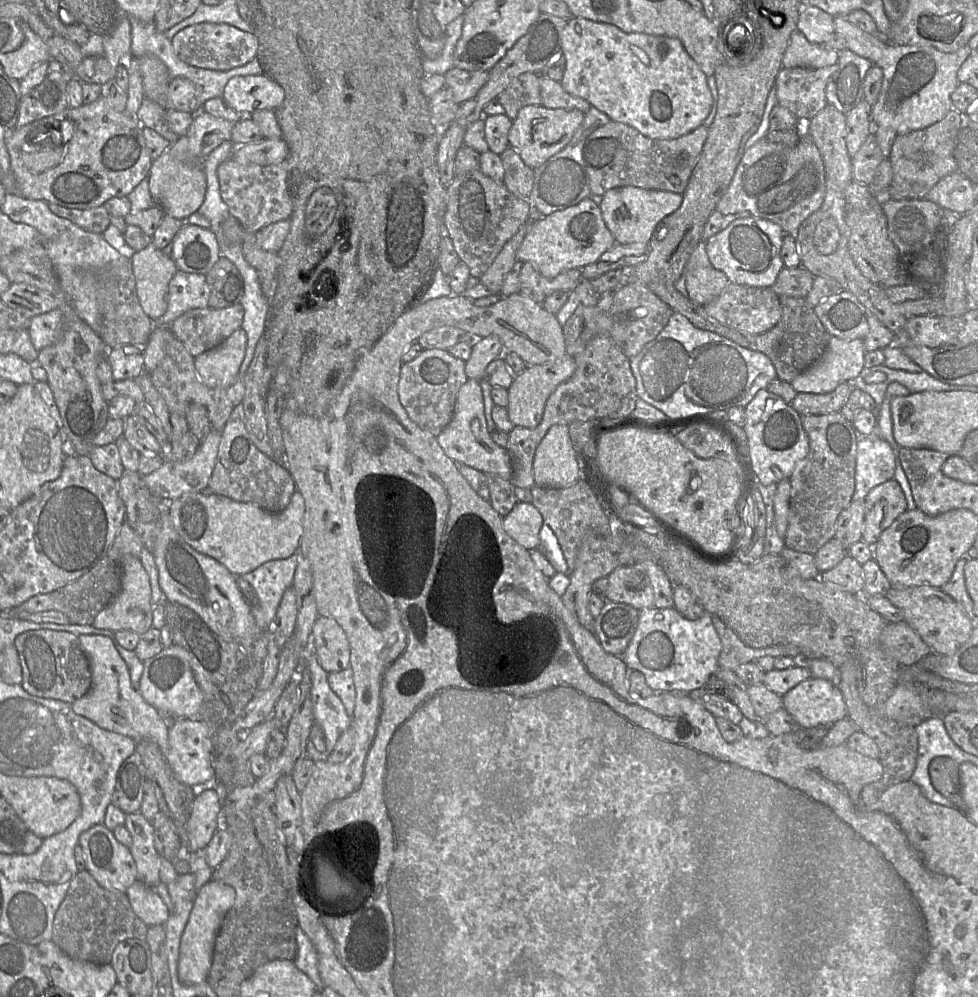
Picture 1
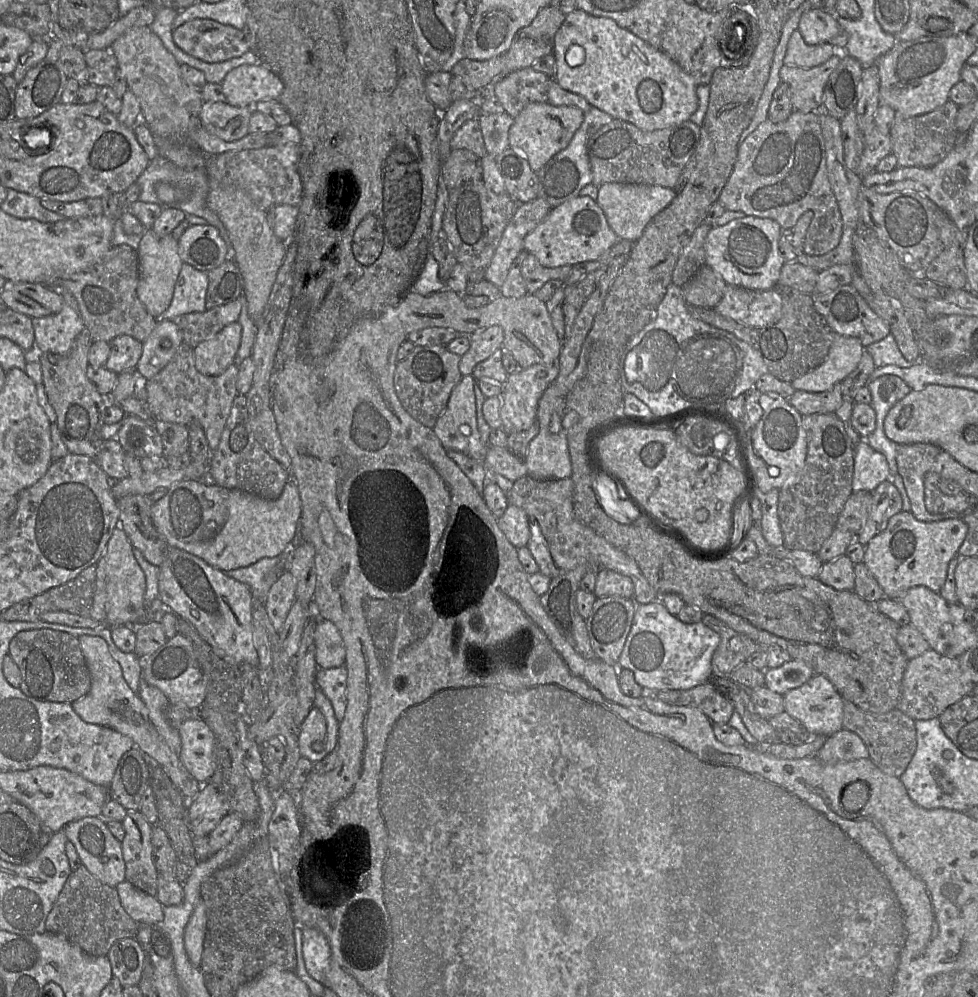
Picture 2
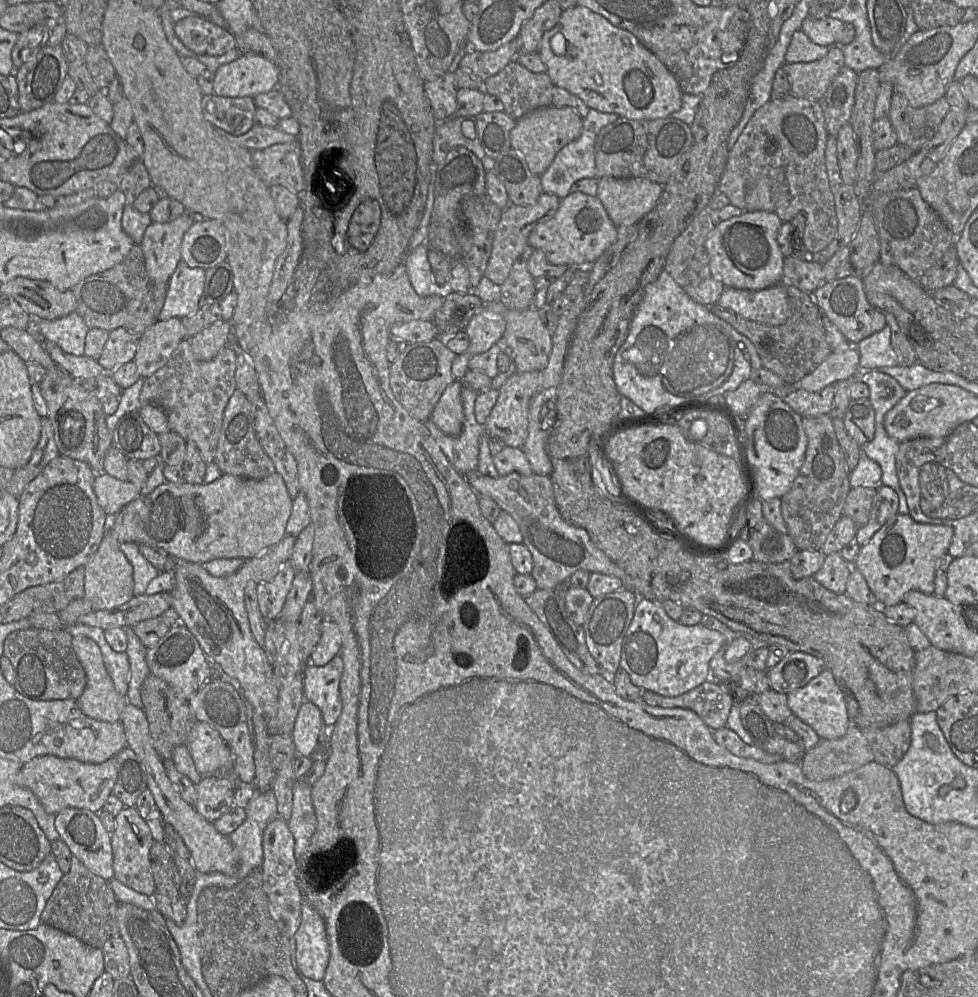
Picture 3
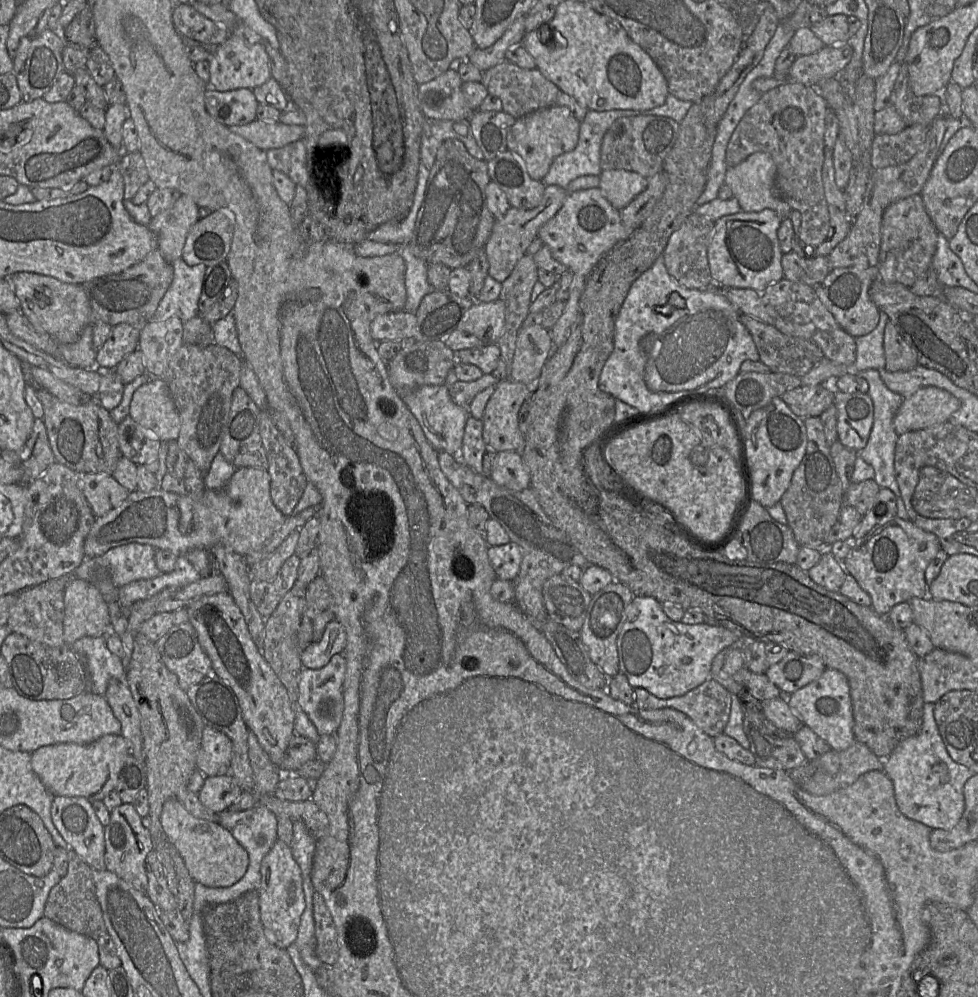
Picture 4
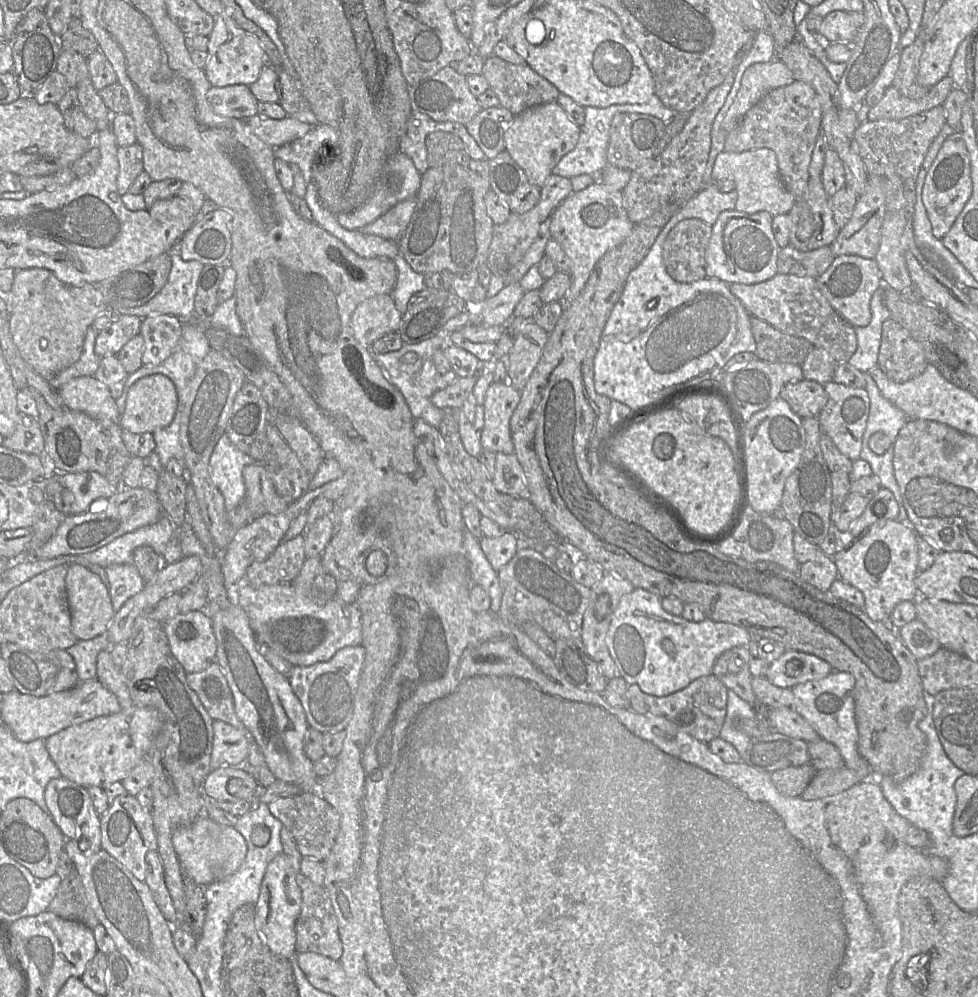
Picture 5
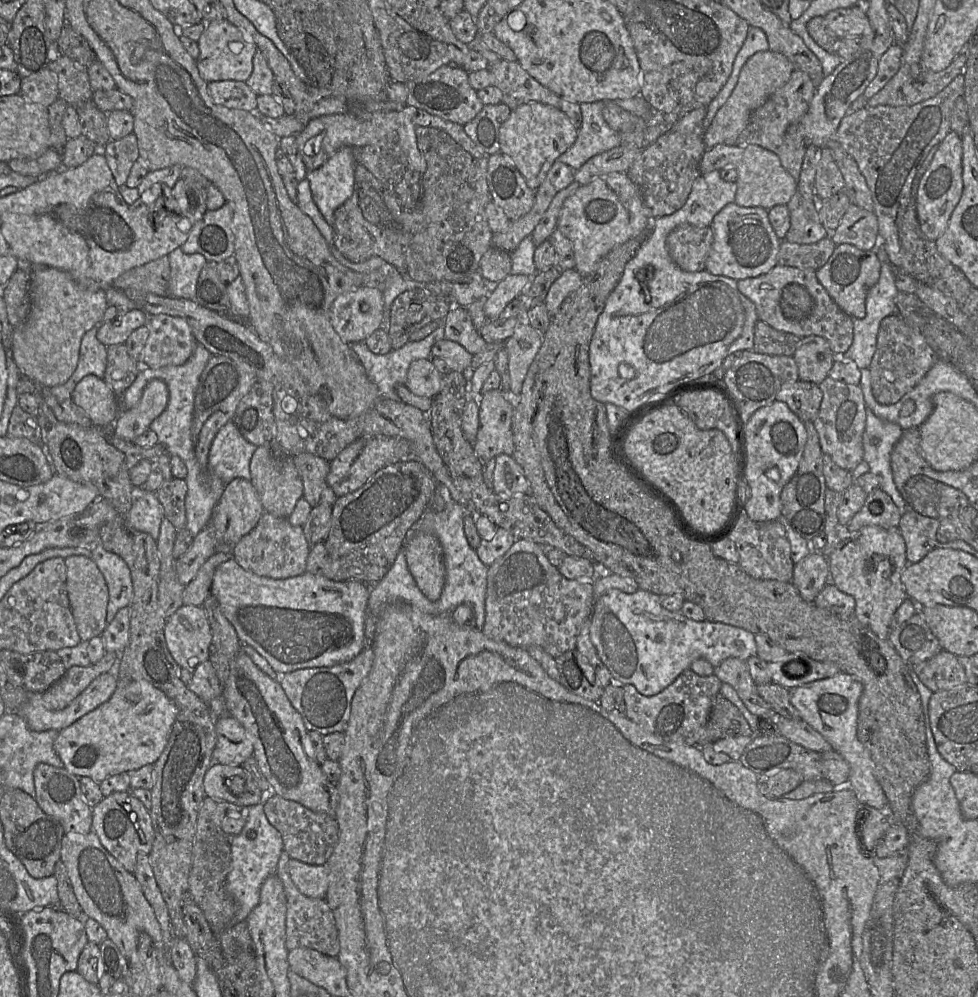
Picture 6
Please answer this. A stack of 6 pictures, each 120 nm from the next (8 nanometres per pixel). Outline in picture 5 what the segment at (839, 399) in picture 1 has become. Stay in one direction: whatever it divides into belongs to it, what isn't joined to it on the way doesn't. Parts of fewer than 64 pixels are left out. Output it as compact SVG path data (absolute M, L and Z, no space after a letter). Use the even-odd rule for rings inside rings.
M803 379L798 383L786 384L780 398L785 400L794 413L801 418L818 417L828 401L824 386L816 381Z

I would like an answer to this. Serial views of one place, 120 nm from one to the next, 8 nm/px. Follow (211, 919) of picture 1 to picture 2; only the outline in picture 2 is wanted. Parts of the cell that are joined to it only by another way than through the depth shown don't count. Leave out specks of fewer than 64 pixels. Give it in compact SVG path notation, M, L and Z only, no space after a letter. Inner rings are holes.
M200 899L192 913L185 931L184 931L184 946L187 957L192 965L200 967L204 938L207 924L206 905Z

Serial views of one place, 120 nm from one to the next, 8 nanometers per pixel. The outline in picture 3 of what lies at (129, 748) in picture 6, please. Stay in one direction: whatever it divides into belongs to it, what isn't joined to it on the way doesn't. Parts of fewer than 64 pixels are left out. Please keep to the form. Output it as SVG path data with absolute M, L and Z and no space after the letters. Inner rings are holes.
M41 755L23 764L16 776L16 783L31 790L44 810L56 816L62 809L68 807L99 813L112 794L117 778L117 756L101 764L91 764L76 759Z

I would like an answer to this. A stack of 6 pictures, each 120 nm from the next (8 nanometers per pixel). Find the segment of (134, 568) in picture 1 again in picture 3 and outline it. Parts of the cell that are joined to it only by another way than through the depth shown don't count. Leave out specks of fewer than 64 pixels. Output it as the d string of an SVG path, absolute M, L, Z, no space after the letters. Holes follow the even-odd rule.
M112 533L103 538L92 560L85 568L85 598L96 610L109 610L128 602L134 594L133 567L120 549L120 542Z

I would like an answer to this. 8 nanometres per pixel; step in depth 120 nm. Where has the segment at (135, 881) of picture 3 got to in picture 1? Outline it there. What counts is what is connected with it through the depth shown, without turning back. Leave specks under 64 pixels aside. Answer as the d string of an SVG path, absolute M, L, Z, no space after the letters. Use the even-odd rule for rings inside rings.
M139 811L127 814L124 824L132 836L131 854L137 867L137 880L154 888L160 882L160 855L154 844L152 821Z

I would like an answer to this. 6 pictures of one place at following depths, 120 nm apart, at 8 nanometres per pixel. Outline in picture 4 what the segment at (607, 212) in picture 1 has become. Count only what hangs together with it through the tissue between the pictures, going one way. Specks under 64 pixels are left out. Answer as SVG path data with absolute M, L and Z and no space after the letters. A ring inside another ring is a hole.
M604 170L600 174L599 189L612 207L624 209L647 187L647 178L627 170Z

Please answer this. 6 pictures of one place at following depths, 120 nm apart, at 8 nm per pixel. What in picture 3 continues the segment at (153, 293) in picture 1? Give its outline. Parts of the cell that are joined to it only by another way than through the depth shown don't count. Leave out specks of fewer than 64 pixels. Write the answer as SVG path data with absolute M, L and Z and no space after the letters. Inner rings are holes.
M184 212L167 223L152 222L145 230L140 247L144 254L146 273L155 287L167 285L181 261L181 243L192 225L193 213Z

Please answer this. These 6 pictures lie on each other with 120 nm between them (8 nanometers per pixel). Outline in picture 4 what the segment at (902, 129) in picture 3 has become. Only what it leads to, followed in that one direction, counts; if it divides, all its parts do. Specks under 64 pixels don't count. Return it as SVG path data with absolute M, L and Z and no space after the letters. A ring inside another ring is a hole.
M905 62L900 65L889 102L907 126L914 124L930 126L937 117L942 115L939 95L916 96L911 91L908 67Z

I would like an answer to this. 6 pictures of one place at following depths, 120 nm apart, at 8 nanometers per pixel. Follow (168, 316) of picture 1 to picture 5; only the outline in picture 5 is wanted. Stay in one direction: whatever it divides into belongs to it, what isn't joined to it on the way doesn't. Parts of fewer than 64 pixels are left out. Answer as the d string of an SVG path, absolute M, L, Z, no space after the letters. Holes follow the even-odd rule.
M177 251L171 252L171 270L166 284L146 304L114 311L117 315L142 318L153 315L174 315L182 320L194 316L194 300L204 265L196 260L184 261Z

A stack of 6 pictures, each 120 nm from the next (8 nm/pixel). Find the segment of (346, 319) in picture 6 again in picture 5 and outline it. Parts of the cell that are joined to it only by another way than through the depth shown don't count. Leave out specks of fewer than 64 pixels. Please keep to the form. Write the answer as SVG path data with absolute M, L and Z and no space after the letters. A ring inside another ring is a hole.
M390 294L368 298L357 305L351 315L350 325L354 337L366 347L389 332L396 332L402 313L397 310Z

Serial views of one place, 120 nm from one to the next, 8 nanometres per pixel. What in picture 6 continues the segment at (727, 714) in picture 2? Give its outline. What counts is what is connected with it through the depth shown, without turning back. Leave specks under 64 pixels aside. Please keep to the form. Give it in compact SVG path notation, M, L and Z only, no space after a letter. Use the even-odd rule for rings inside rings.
M690 668L684 670L668 687L654 696L640 694L634 685L623 686L625 715L652 735L668 741L699 745L714 698L720 694L722 681L715 675L701 676Z

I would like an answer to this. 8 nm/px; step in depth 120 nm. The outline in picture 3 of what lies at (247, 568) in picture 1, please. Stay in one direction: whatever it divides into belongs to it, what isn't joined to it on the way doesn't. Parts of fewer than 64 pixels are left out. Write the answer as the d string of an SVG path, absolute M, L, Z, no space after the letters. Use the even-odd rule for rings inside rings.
M274 473L261 480L223 474L210 484L175 484L166 482L148 495L140 494L110 517L107 533L112 533L120 543L135 542L164 549L178 561L203 564L219 558L251 559L275 546L285 536L293 506L281 475Z

